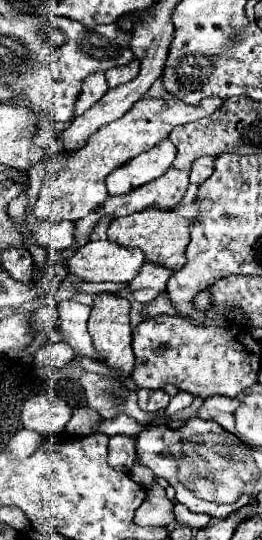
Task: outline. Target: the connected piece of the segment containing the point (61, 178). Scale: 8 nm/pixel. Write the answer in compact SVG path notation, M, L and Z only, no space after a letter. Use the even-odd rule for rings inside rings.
M206 98L196 106L184 104L180 100L138 100L120 120L100 126L84 144L84 148L74 150L72 154L58 154L50 156L46 160L46 180L40 190L40 196L32 208L32 214L38 220L50 220L50 222L62 222L62 220L80 220L100 208L104 200L108 198L106 192L106 176L132 160L138 154L148 152L154 148L160 140L168 138L170 132L188 122L196 122L200 118L206 118L214 114L222 106L220 98Z

